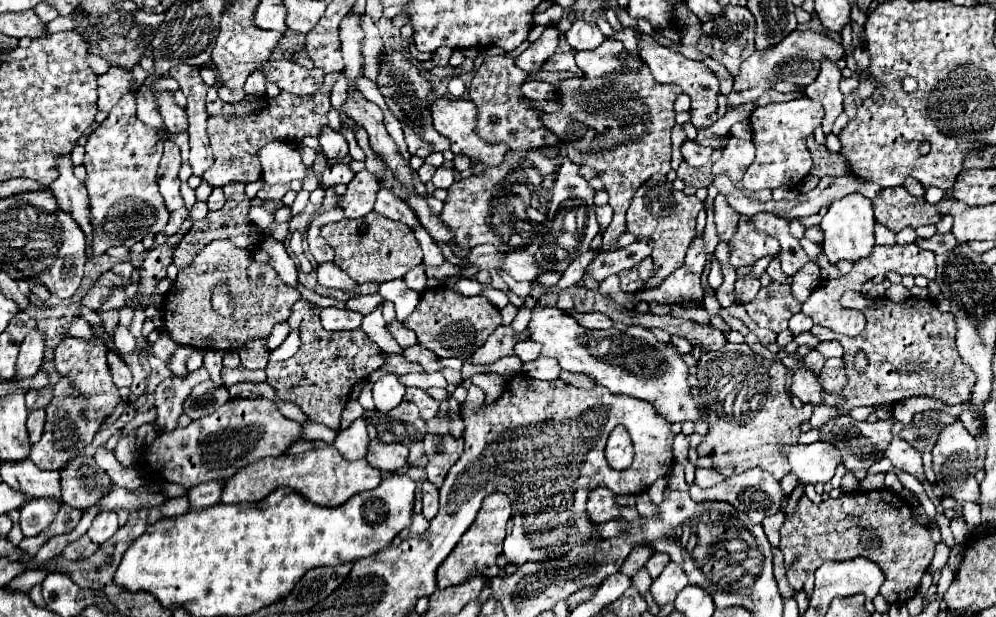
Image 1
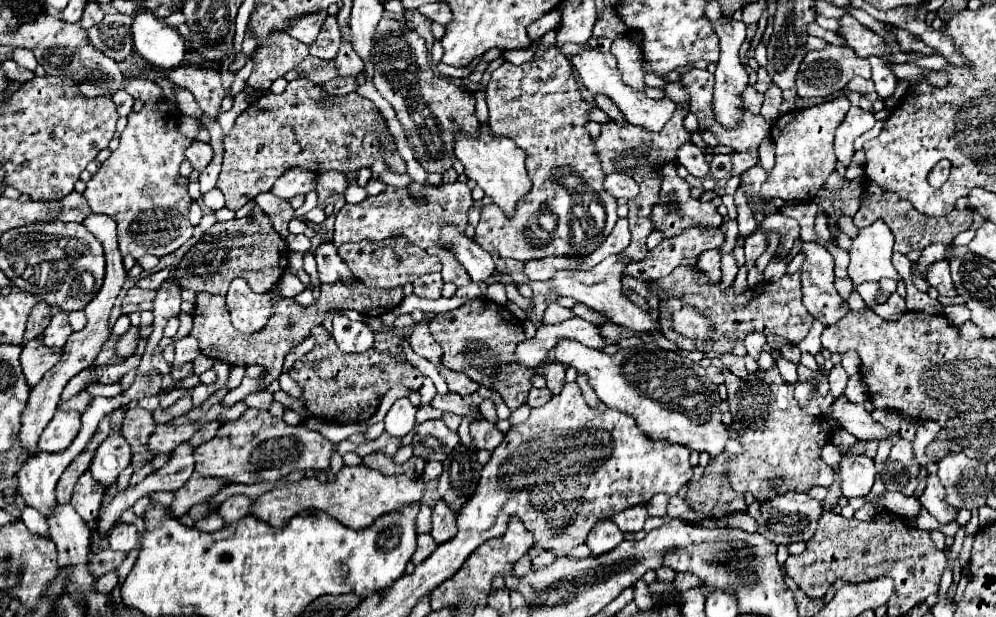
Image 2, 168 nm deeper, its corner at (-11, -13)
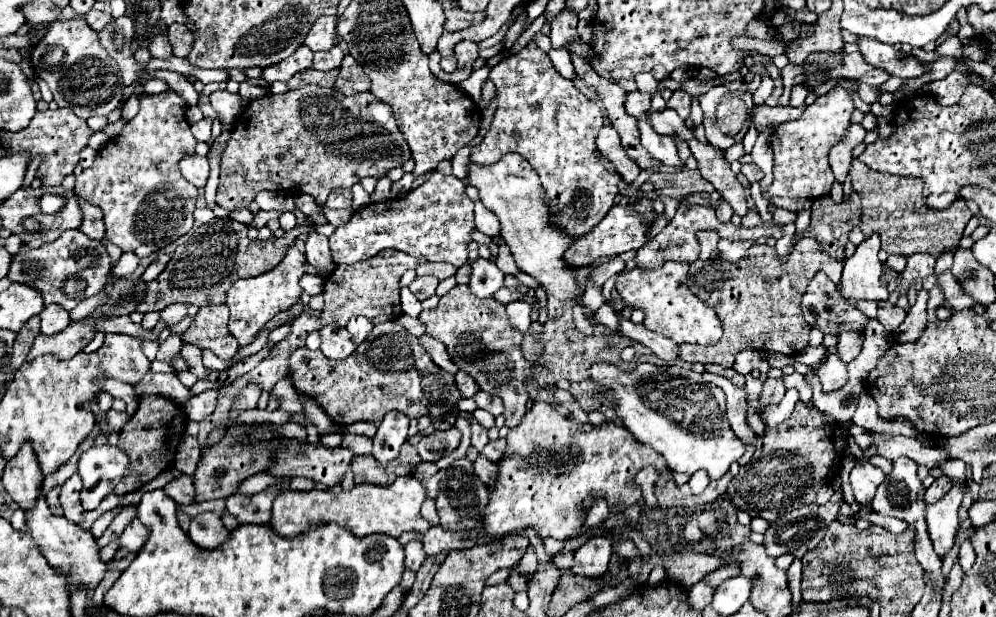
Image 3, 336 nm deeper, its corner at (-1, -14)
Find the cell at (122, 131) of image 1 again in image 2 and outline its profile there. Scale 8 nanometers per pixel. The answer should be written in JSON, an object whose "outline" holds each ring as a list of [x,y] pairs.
{"outline":[[[165,99],[149,101],[143,105],[141,111],[129,113],[127,127],[119,137],[119,147],[111,153],[107,161],[101,163],[99,171],[87,183],[85,199],[89,201],[89,207],[93,211],[109,215],[117,223],[121,255],[129,253],[133,259],[139,259],[147,253],[163,257],[179,249],[193,235],[193,225],[189,223],[189,211],[187,211],[191,197],[187,189],[179,189],[175,185],[175,177],[179,177],[179,165],[185,157],[183,153],[187,149],[187,143],[191,143],[191,139],[185,139],[179,133],[177,117],[179,117],[179,109],[167,103]]]}

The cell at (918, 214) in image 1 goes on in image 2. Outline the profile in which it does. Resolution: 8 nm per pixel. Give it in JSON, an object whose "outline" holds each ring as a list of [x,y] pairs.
{"outline":[[[867,183],[867,199],[863,201],[861,209],[857,211],[857,215],[853,217],[853,223],[857,227],[865,227],[869,225],[871,221],[875,219],[883,219],[887,221],[893,237],[895,237],[895,251],[899,253],[909,253],[913,249],[925,249],[927,245],[935,243],[935,241],[941,241],[945,245],[949,245],[957,233],[961,231],[967,231],[971,227],[971,221],[973,221],[973,215],[971,215],[971,209],[965,209],[965,211],[951,211],[949,215],[943,215],[943,217],[923,217],[919,211],[915,211],[915,207],[909,203],[909,201],[903,201],[899,197],[895,197],[895,193],[883,193],[879,187]]]}

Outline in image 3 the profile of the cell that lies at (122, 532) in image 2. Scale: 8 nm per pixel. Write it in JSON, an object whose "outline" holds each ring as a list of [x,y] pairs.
{"outline":[[[137,518],[125,528],[125,532],[119,536],[119,544],[123,550],[131,550],[131,552],[139,552],[143,548],[143,544],[149,538],[149,528],[143,526]]]}

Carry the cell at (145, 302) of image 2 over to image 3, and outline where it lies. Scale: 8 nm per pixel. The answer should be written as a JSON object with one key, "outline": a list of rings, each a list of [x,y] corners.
{"outline":[[[308,217],[308,223],[298,225],[283,236],[283,238],[269,238],[265,242],[249,240],[247,226],[229,218],[213,218],[207,224],[199,226],[193,234],[189,234],[187,242],[177,246],[177,250],[171,256],[171,262],[155,278],[149,282],[149,294],[145,296],[145,302],[137,306],[139,312],[155,312],[163,310],[165,306],[173,302],[187,302],[195,306],[215,306],[225,302],[227,288],[237,282],[239,278],[251,278],[257,274],[265,274],[273,270],[293,246],[295,239],[312,230],[313,221]]]}

